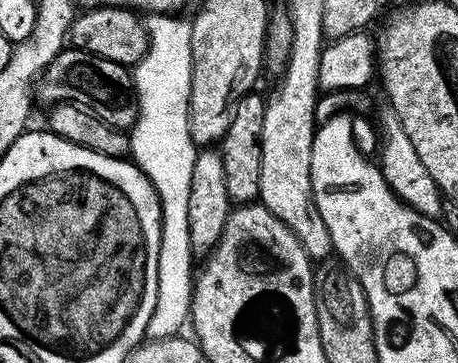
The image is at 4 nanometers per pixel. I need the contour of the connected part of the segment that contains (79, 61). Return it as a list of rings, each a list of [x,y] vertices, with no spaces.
[[[73,47],[63,48],[46,65],[36,81],[36,97],[39,102],[42,100],[45,103],[72,101],[115,127],[133,126],[138,118],[138,93],[134,89],[131,70],[112,59]]]

